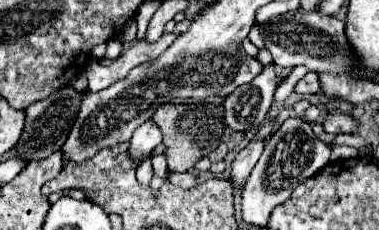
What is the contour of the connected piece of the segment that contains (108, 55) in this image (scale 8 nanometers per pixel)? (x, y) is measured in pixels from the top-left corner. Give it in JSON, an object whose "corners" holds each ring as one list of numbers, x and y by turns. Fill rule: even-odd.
{"corners":[[111,38,111,40,107,40,107,50,105,50,105,54,103,54,103,58,99,58,99,60,115,60,117,56,121,54,121,40,119,38]]}

